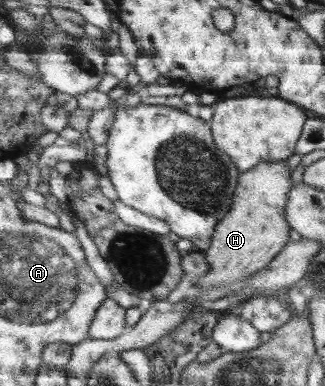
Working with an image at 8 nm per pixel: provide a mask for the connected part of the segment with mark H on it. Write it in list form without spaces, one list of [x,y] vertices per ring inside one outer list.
[[[262,162],[239,176],[231,209],[218,225],[211,246],[204,252],[209,269],[197,280],[197,286],[210,288],[242,282],[266,268],[276,252],[288,242],[290,225],[286,219],[287,200],[292,190],[286,162]]]

